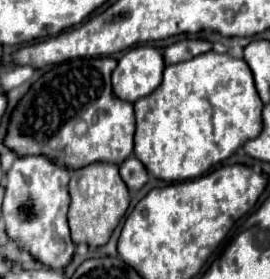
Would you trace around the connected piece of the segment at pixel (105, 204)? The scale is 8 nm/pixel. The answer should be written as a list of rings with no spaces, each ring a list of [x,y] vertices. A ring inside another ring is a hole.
[[[93,163],[79,171],[73,171],[69,181],[69,195],[71,195],[71,205],[67,219],[69,219],[71,239],[75,241],[75,245],[79,243],[85,243],[89,247],[105,245],[129,207],[129,191],[123,179],[119,177],[119,167],[111,163]]]

